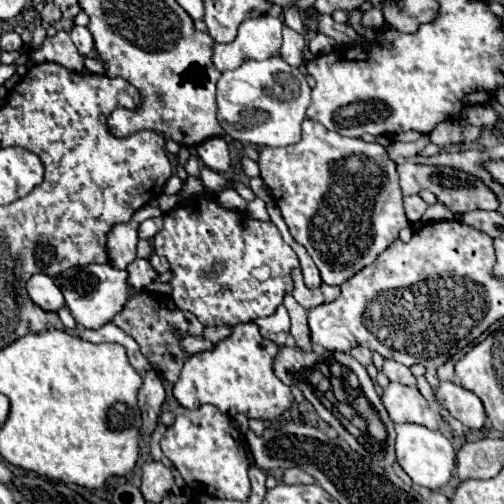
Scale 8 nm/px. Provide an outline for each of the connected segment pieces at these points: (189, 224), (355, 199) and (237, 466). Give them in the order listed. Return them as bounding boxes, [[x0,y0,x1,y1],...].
[[154,196,298,326],[258,120,410,284],[162,404,250,500]]

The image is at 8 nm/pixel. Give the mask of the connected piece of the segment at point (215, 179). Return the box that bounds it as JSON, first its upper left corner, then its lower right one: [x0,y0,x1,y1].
[200,166,228,194]

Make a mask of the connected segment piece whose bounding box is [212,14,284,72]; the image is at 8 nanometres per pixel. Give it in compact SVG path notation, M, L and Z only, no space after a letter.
M270 14L244 20L238 28L238 36L228 44L214 44L214 66L220 72L234 70L242 60L266 60L278 54L282 44L284 22Z

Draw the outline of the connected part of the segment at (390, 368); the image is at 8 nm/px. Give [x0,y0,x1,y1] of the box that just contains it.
[382,360,416,386]

